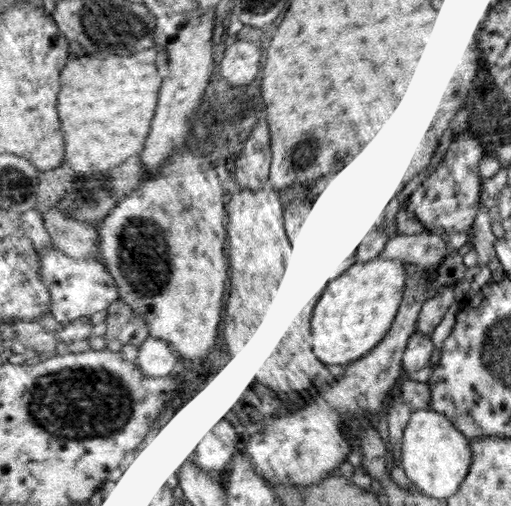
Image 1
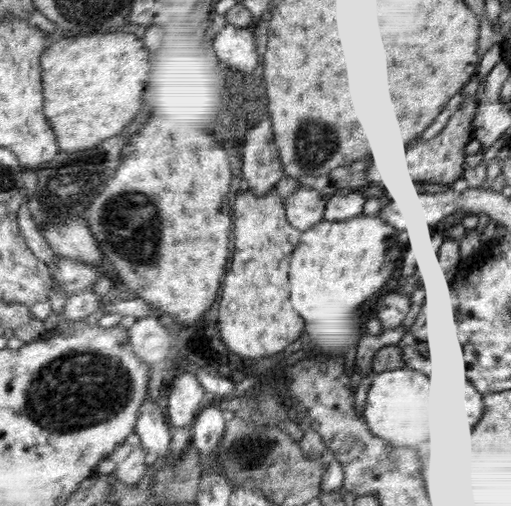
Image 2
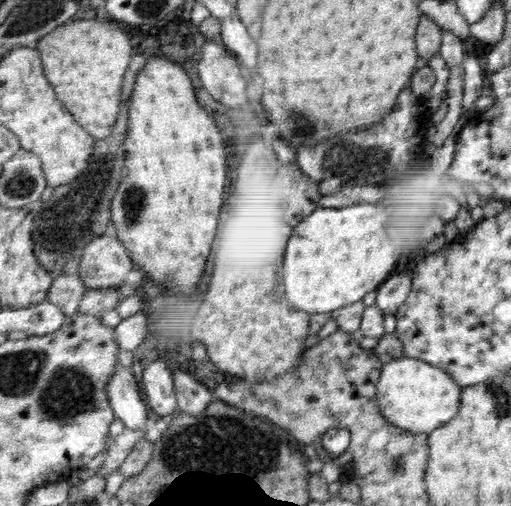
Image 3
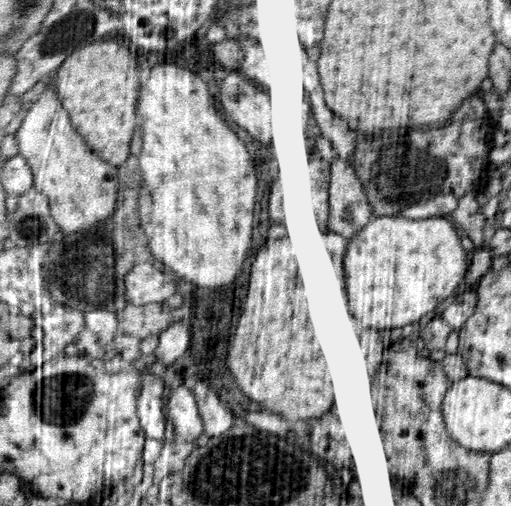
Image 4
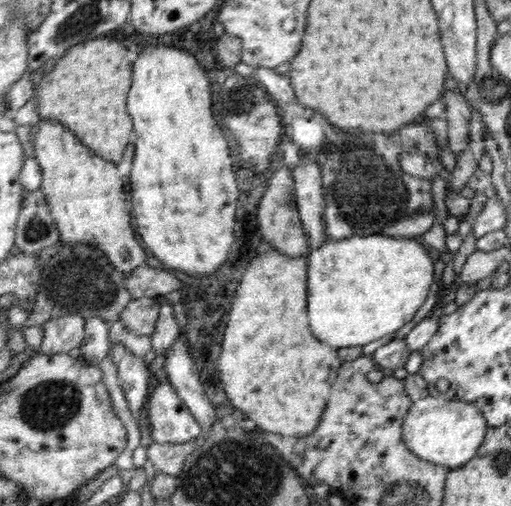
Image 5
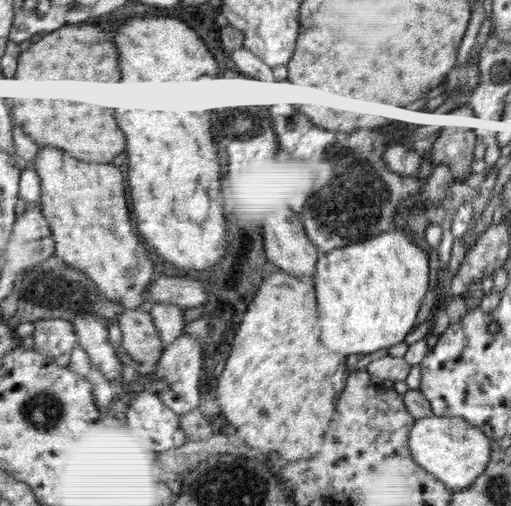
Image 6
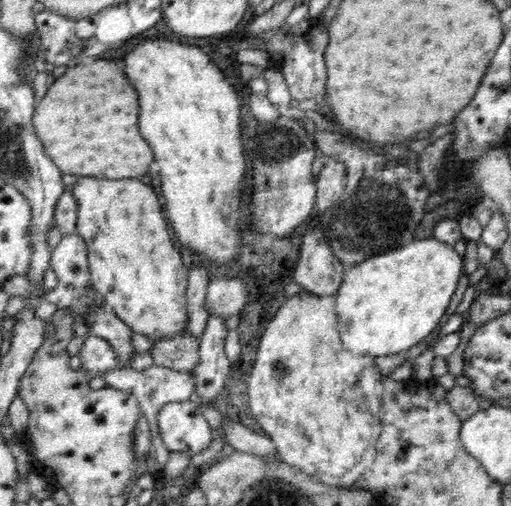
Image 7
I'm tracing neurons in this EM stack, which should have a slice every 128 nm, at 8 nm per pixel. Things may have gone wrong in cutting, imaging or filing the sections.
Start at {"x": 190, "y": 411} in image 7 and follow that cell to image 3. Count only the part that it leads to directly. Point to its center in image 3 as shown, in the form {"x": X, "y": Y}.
{"x": 160, "y": 387}

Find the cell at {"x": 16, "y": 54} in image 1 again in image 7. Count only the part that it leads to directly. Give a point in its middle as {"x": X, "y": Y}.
{"x": 132, "y": 263}

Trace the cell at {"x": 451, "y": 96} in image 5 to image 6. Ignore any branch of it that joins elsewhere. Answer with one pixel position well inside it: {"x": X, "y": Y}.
{"x": 456, "y": 145}

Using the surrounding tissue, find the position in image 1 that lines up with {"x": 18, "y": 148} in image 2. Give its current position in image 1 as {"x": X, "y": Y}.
{"x": 32, "y": 159}

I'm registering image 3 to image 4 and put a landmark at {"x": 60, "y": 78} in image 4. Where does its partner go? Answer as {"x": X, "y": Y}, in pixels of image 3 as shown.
{"x": 31, "y": 54}

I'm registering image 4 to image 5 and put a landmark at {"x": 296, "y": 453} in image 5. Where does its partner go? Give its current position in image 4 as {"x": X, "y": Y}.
{"x": 314, "y": 450}

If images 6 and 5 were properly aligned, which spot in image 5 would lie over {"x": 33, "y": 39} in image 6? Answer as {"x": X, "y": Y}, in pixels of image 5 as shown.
{"x": 53, "y": 51}

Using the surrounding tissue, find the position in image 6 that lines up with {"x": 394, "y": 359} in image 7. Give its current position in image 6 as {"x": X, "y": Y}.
{"x": 367, "y": 358}

